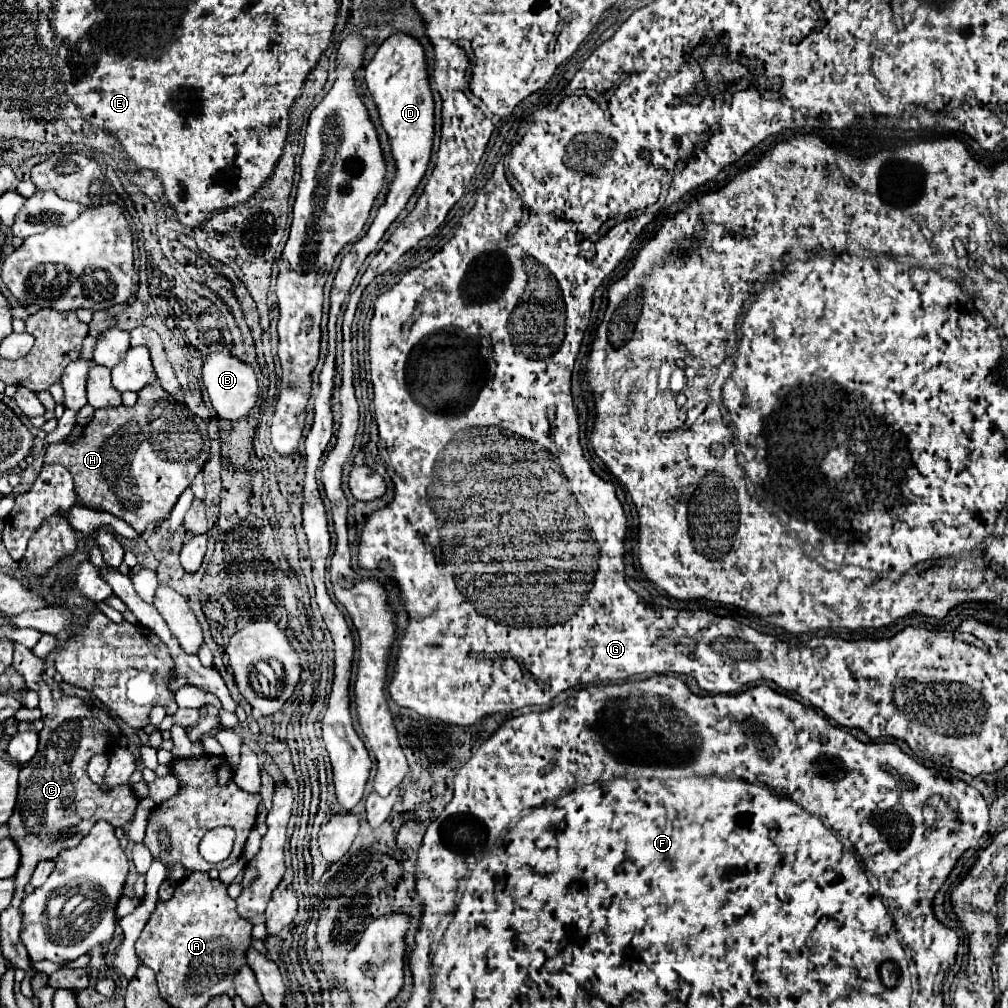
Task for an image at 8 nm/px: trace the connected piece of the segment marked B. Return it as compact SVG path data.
M211 353L207 357L207 361L203 363L203 383L209 393L211 405L215 407L215 411L221 419L239 421L239 419L247 417L259 399L259 385L257 385L257 375L255 375L253 367L239 361L233 355Z

